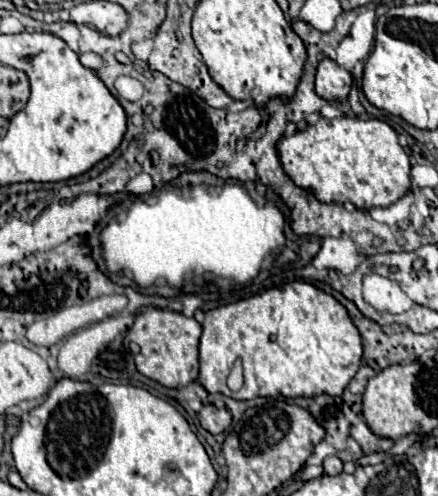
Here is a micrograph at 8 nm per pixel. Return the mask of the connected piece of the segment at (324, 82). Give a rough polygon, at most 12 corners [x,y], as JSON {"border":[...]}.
{"border":[[325,58],[315,92],[327,102],[345,102],[351,72]]}

